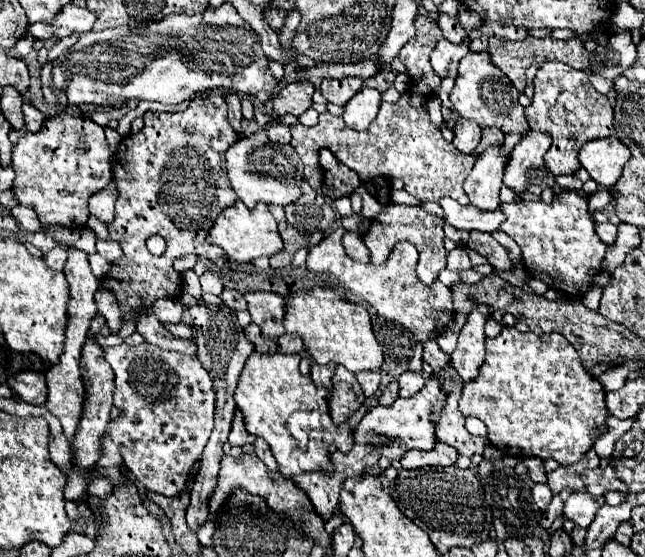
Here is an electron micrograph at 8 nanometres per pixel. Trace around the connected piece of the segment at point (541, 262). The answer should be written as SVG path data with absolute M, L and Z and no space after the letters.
M561 190L555 194L553 204L511 202L501 204L501 210L507 216L503 230L519 244L529 276L543 280L549 288L569 298L583 298L593 286L593 278L601 270L607 252L607 244L595 234L595 224L587 212L587 200L575 190Z

